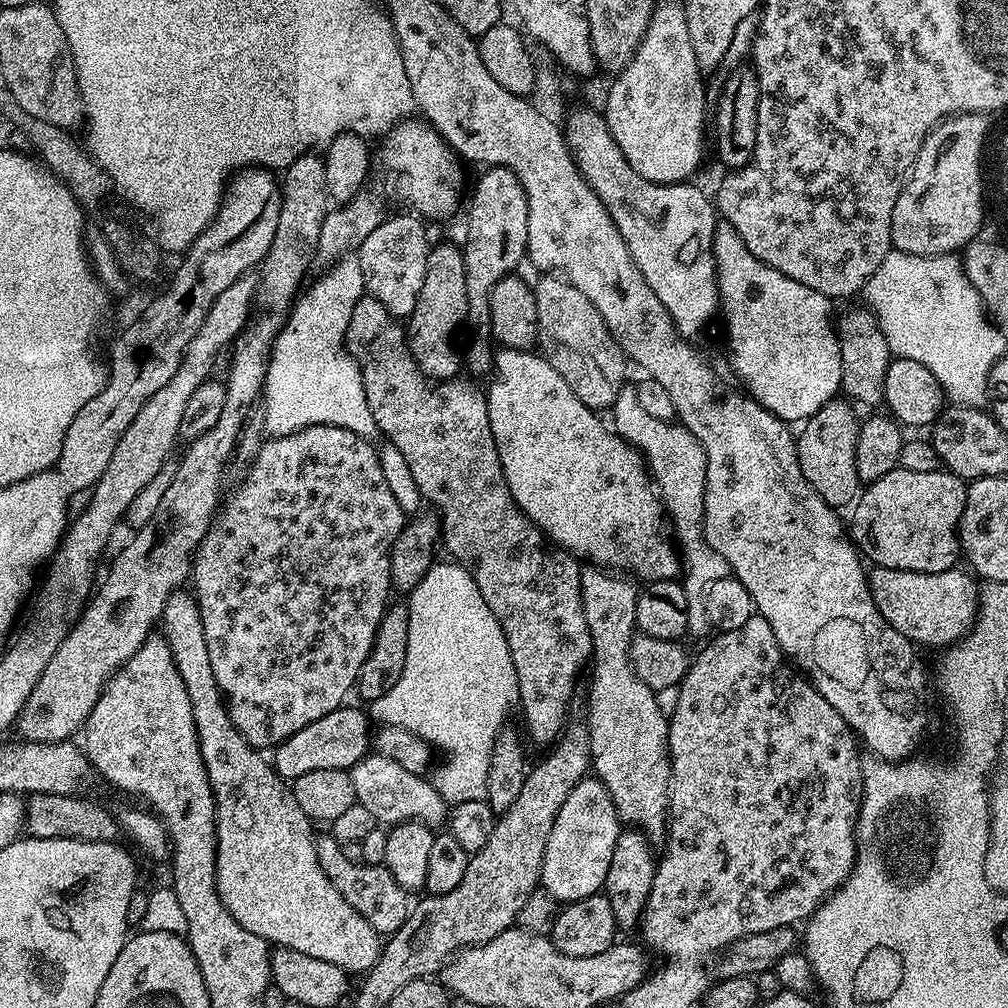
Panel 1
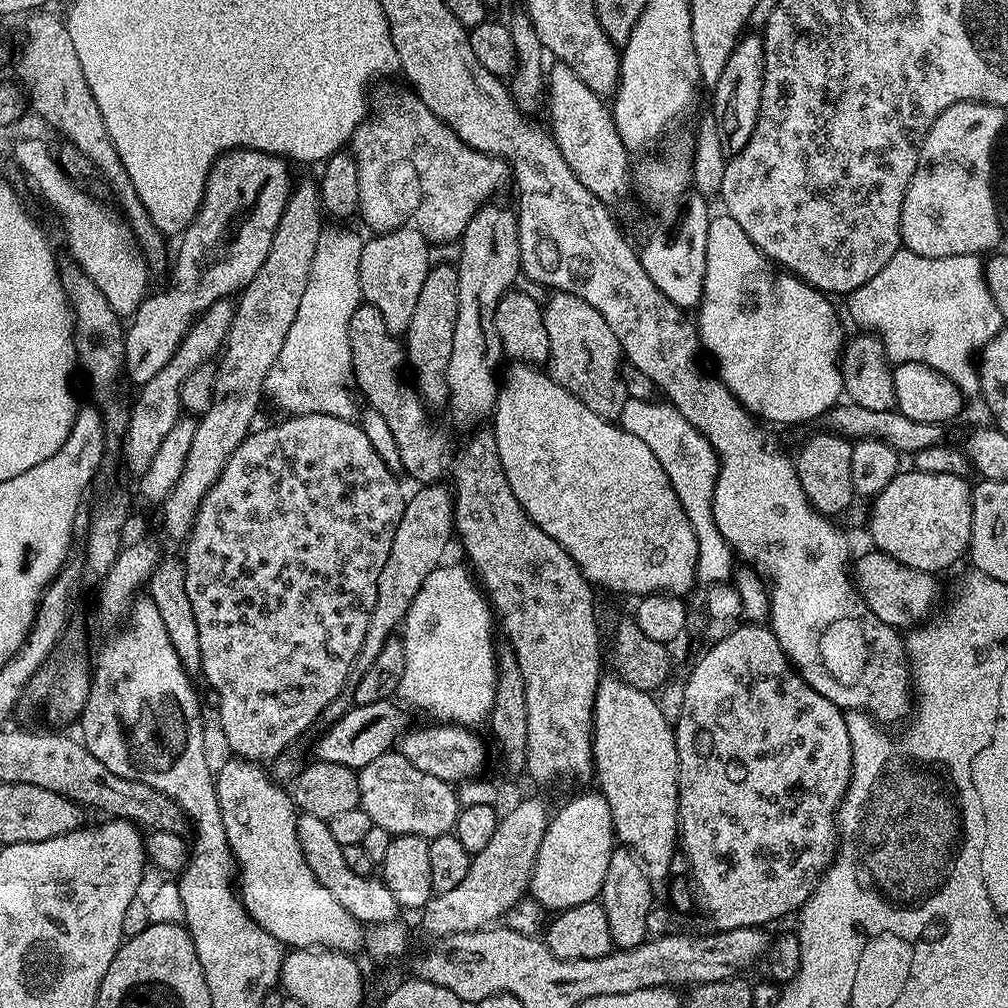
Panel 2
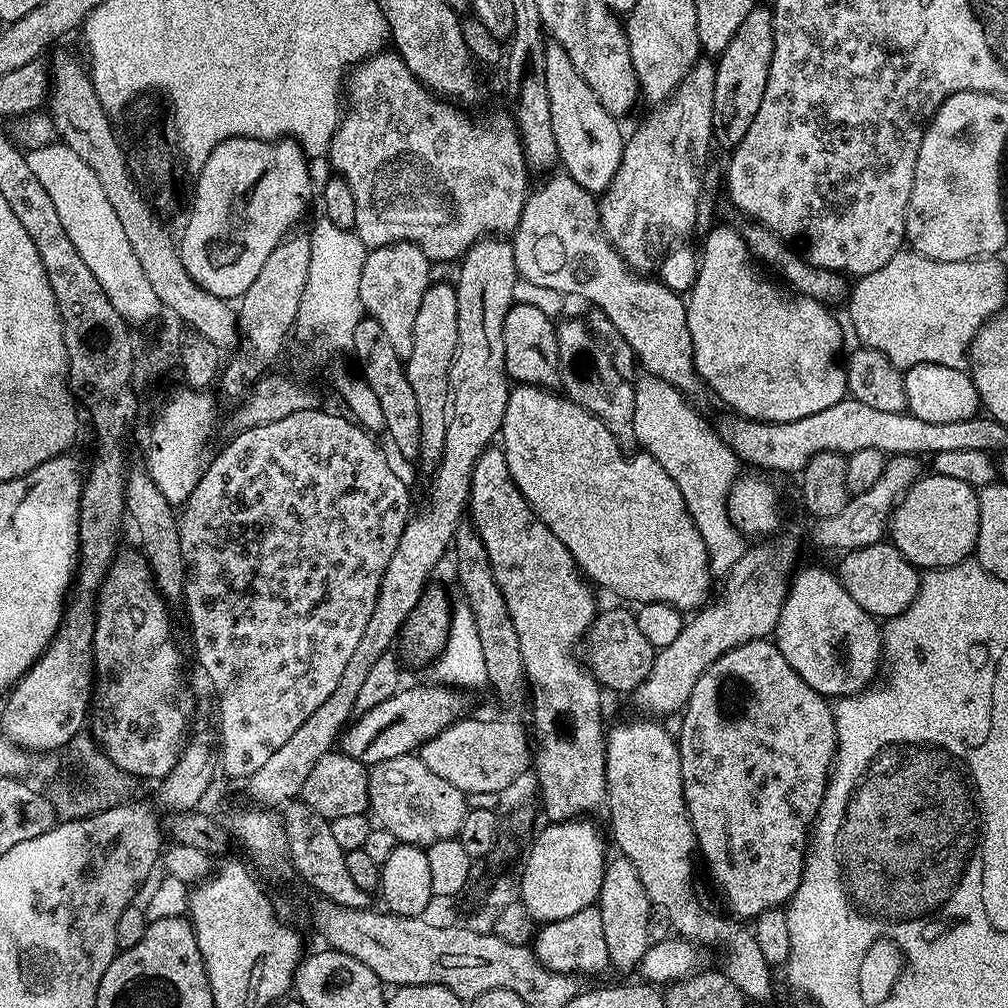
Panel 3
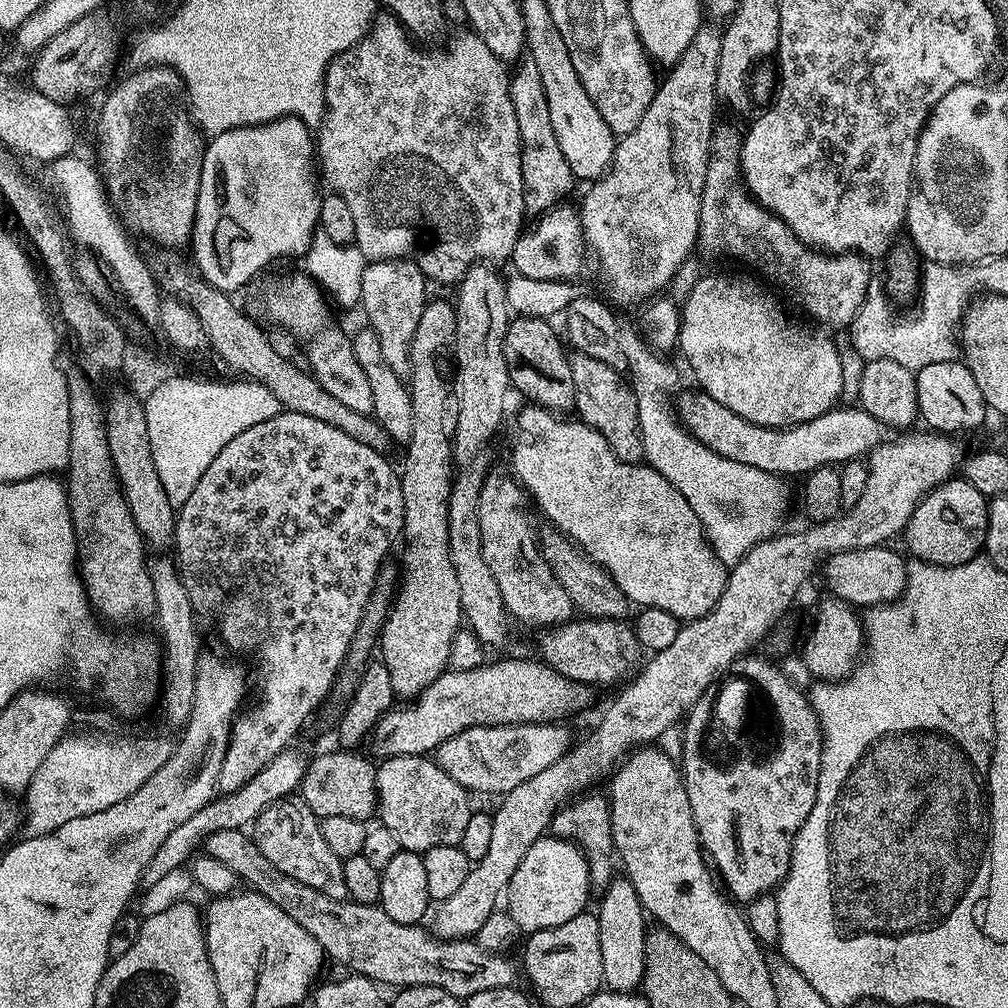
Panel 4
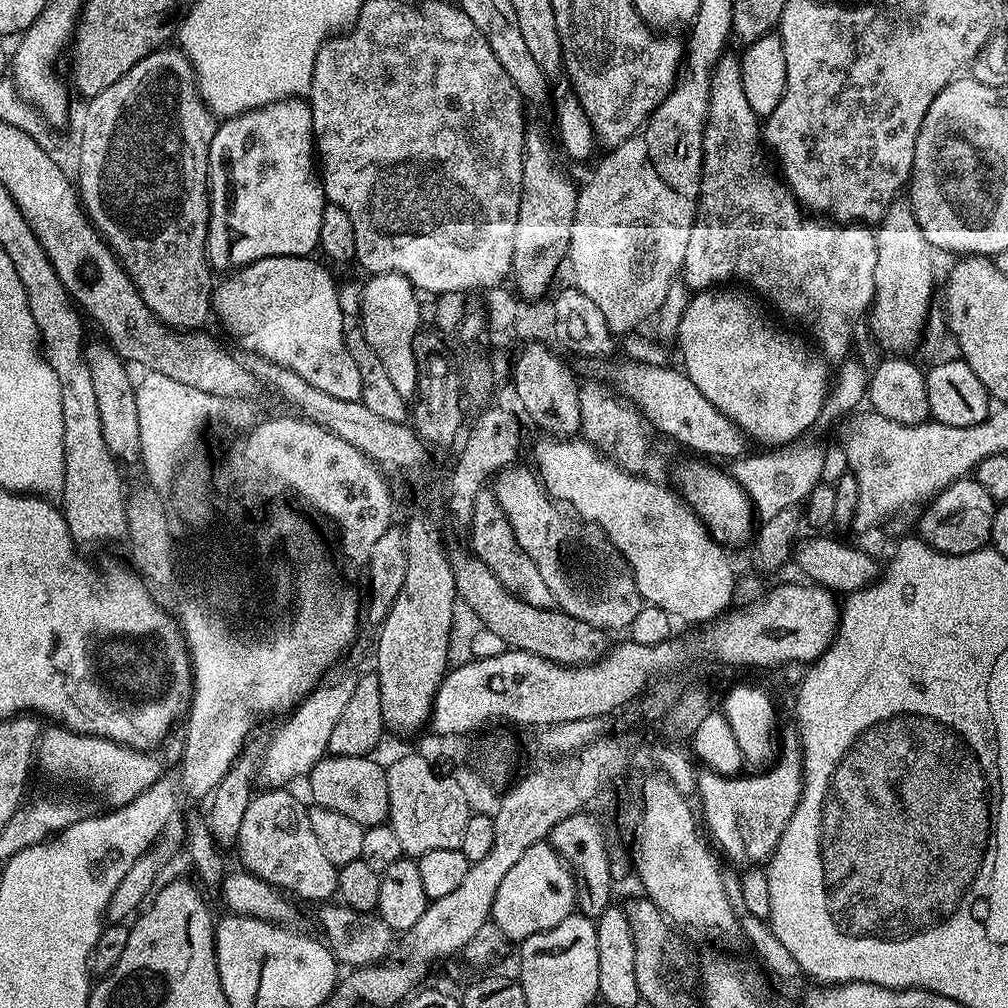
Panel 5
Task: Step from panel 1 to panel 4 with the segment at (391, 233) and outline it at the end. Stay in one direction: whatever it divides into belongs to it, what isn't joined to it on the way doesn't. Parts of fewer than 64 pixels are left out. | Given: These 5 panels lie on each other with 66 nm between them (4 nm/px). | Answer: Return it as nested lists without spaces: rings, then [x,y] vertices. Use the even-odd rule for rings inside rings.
[[[407,258],[374,260],[364,265],[360,304],[368,315],[367,323],[378,334],[378,344],[382,346],[386,366],[390,366],[390,370],[401,378],[410,374],[410,342],[414,342],[414,330],[418,330],[418,318],[422,318],[426,303],[424,284],[424,272]]]

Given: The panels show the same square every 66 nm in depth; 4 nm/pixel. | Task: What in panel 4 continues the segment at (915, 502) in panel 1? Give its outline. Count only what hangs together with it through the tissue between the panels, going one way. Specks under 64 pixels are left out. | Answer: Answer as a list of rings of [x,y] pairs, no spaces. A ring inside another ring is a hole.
[[[953,478],[939,484],[932,492],[927,492],[910,514],[908,527],[903,539],[908,539],[908,548],[913,557],[938,566],[958,566],[970,562],[981,555],[988,533],[988,501],[970,482],[963,478]]]

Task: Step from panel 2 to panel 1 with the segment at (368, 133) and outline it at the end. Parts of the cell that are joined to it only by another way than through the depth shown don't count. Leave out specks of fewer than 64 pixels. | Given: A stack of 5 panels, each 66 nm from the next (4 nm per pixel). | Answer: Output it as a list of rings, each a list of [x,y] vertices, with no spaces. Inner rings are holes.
[[[420,118],[401,120],[379,144],[380,168],[384,171],[384,180],[402,203],[409,204],[413,213],[421,217],[429,216],[432,220],[444,220],[455,214],[460,204],[460,191],[464,188],[464,172],[452,147],[437,134],[431,124]]]

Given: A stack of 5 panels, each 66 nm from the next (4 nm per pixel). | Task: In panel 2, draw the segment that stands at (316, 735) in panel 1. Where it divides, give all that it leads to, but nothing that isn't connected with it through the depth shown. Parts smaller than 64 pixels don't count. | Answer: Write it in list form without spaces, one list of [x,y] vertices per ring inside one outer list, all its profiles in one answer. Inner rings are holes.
[[[392,700],[349,707],[342,718],[327,725],[324,731],[328,732],[321,734],[320,741],[316,744],[315,759],[338,762],[338,766],[357,770],[365,768],[367,764],[374,762],[374,758],[393,751],[394,745],[410,727],[407,714],[409,715],[399,703]]]

